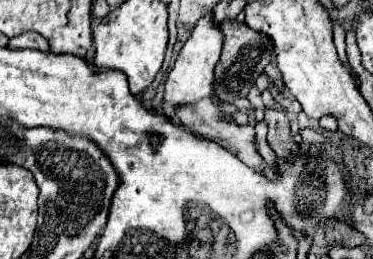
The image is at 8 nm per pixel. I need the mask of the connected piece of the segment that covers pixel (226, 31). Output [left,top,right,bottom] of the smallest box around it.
[213,20,273,104]

